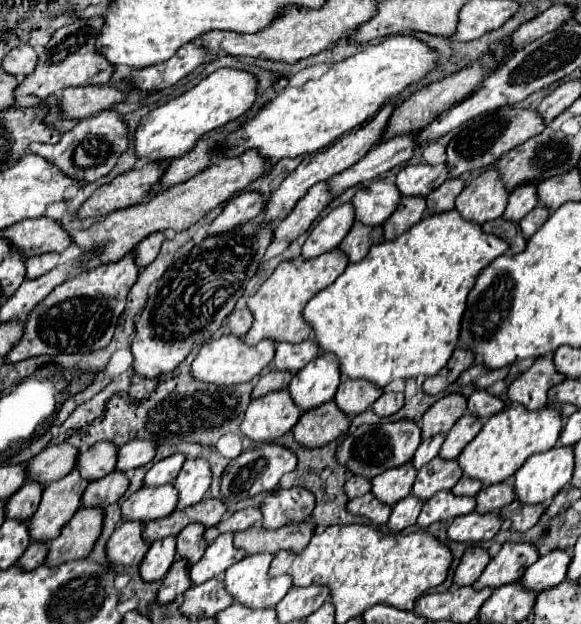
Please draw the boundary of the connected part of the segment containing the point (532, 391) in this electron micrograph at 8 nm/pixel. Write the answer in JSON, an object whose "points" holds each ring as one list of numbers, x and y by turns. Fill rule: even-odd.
{"points":[[543,357,537,359,525,373,519,375,519,379,509,385,507,397,511,403,521,403,527,407,527,411,535,411,545,405,547,391,559,385,563,379,565,377,555,371,553,359]]}

